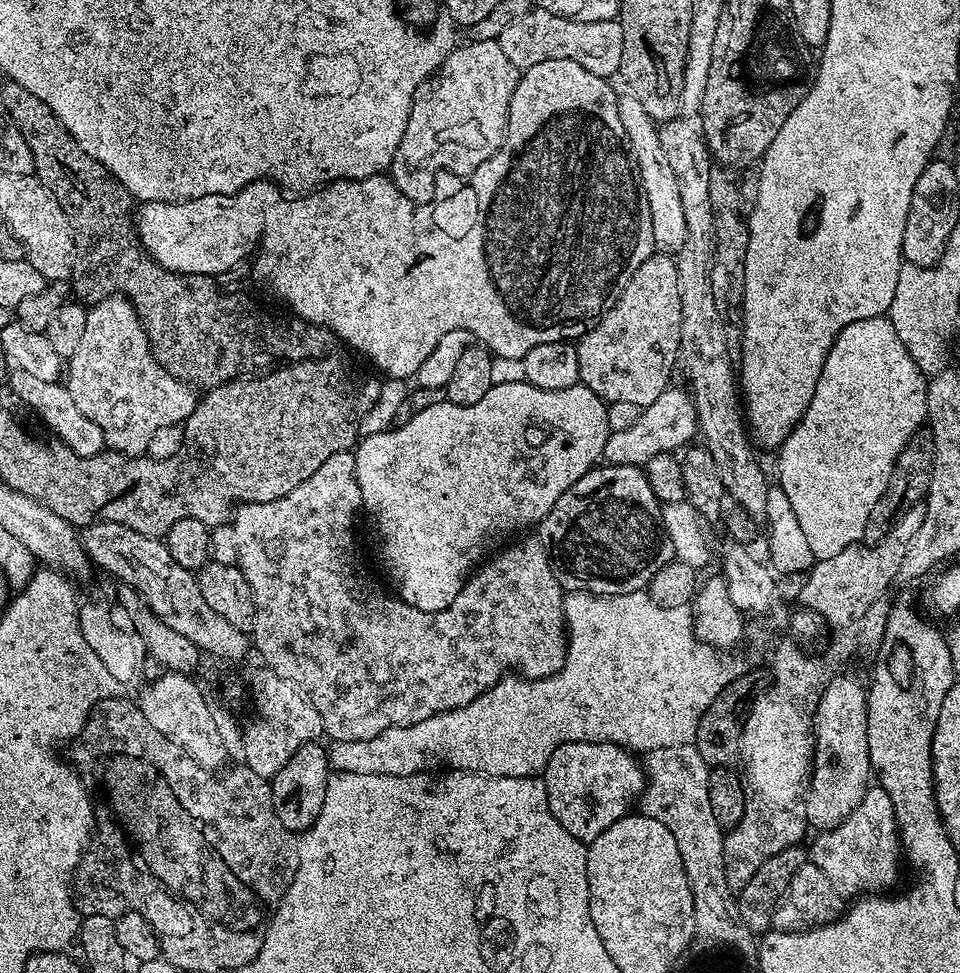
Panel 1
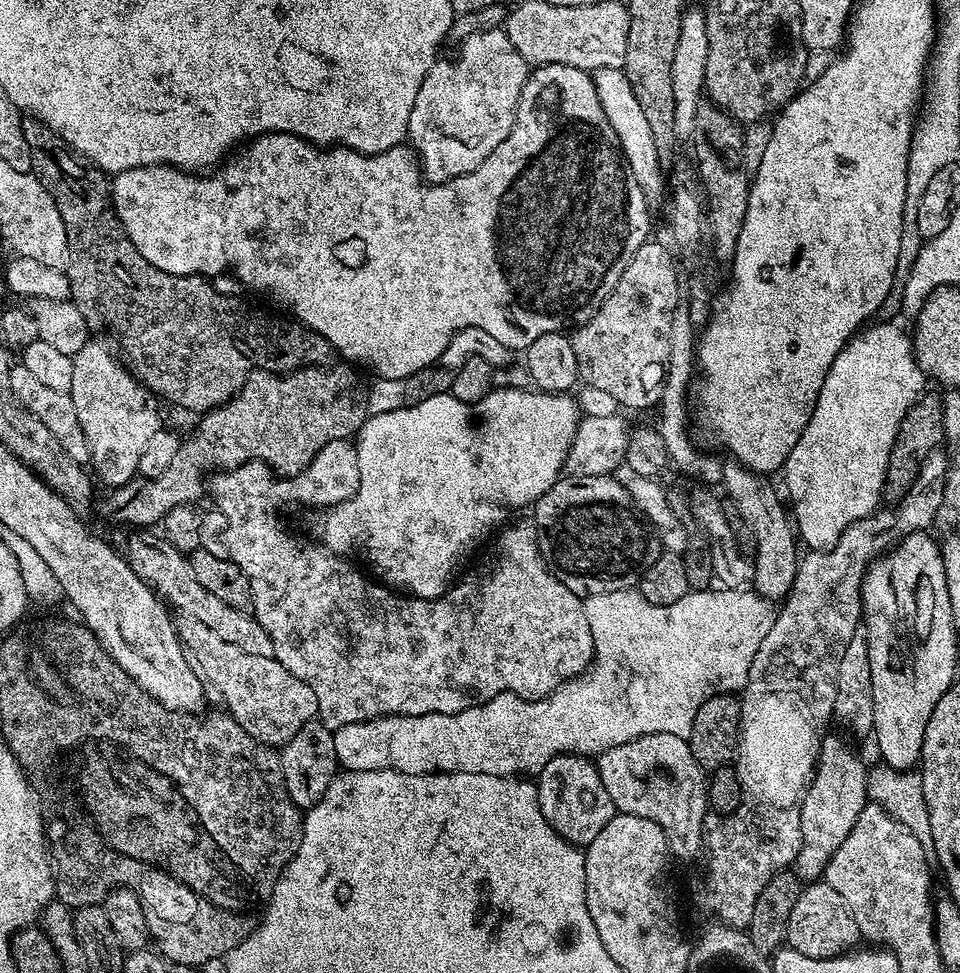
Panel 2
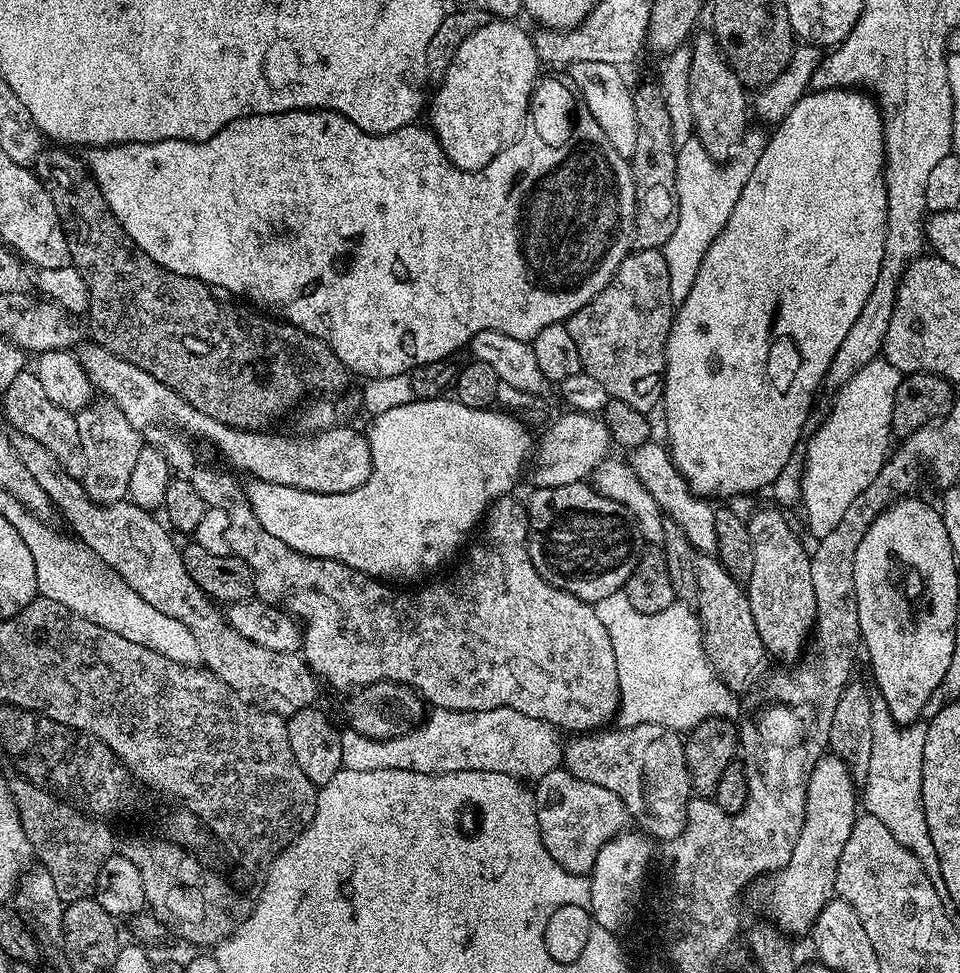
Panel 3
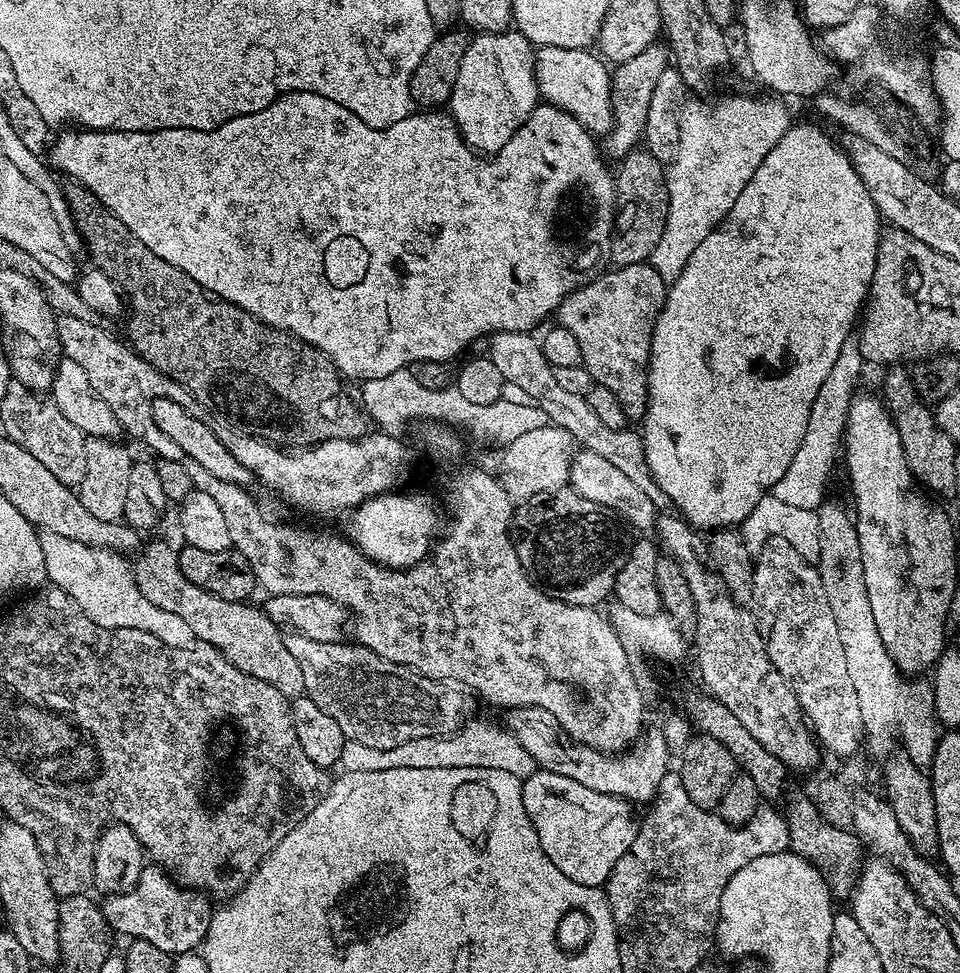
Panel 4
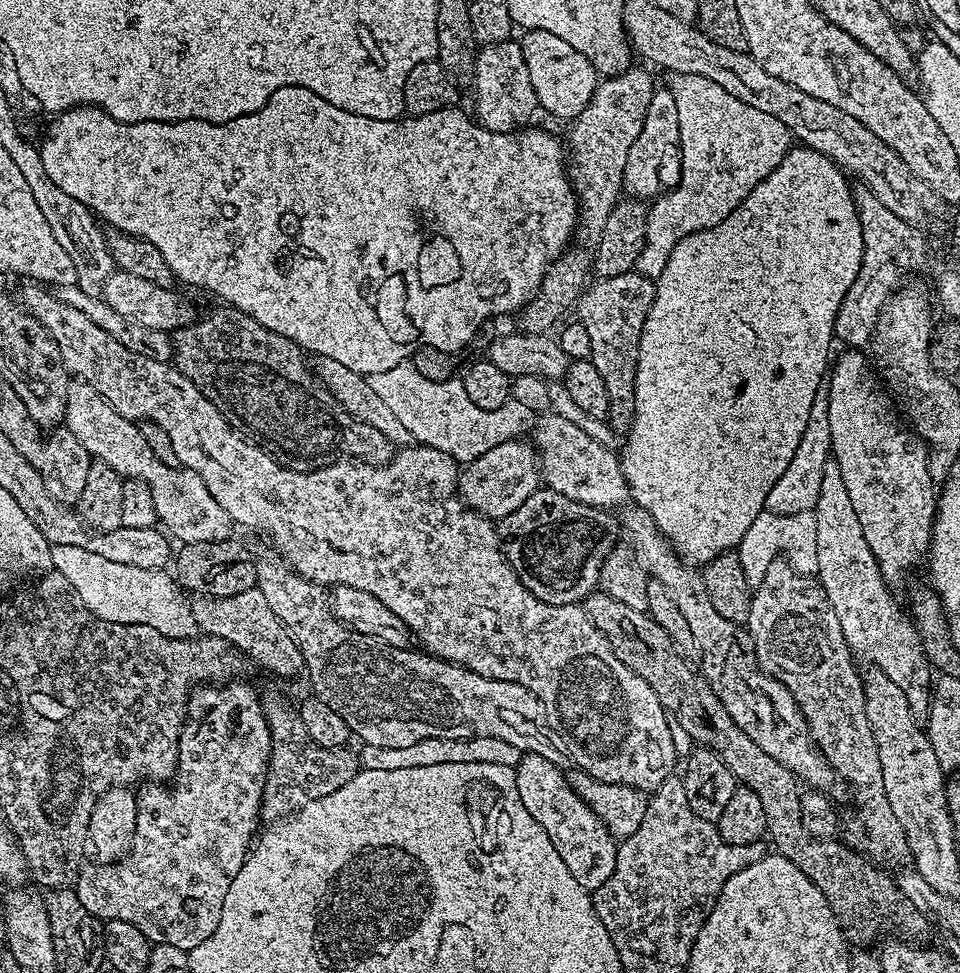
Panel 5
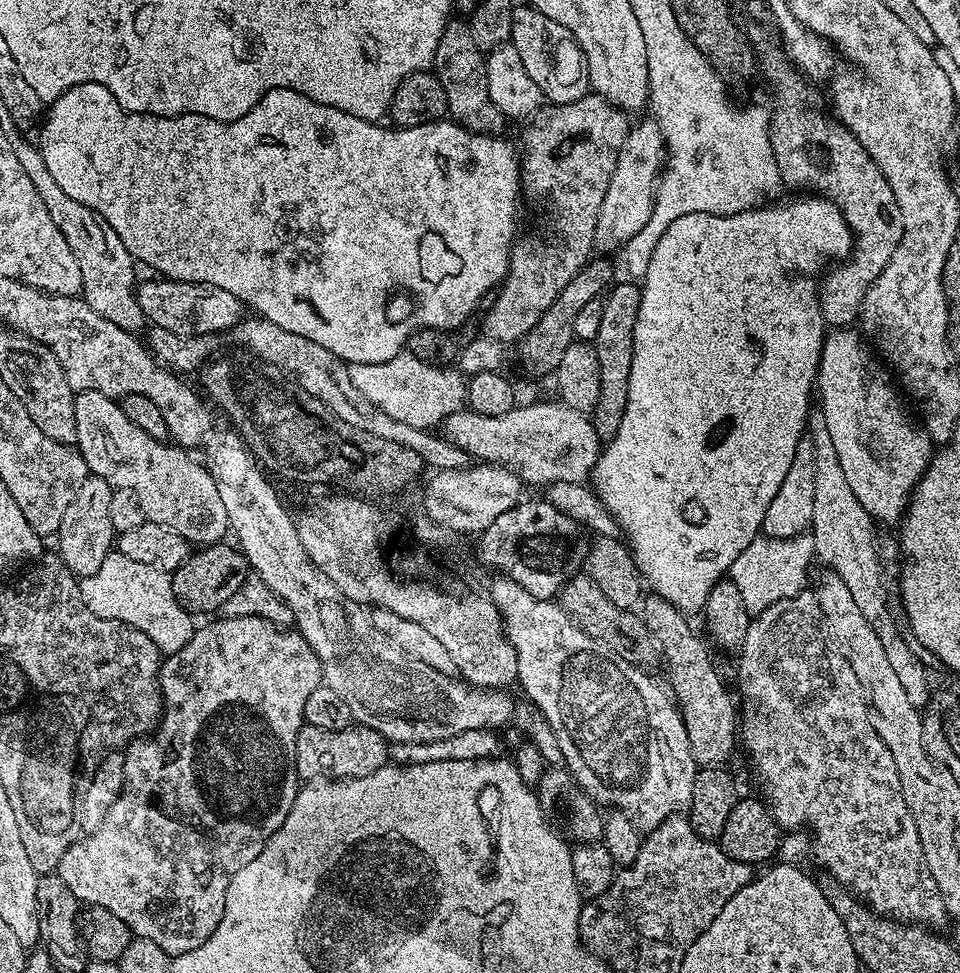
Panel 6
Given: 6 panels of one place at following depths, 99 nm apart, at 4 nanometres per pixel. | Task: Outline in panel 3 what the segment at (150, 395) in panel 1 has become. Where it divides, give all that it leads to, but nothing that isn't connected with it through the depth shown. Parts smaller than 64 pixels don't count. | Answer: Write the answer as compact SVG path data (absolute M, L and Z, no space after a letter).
M107 398L93 399L88 407L75 413L75 417L84 455L82 483L86 494L90 494L96 504L113 504L125 499L130 486L130 473L134 471L134 461L138 459L142 447L138 430L130 426L129 419L114 401Z

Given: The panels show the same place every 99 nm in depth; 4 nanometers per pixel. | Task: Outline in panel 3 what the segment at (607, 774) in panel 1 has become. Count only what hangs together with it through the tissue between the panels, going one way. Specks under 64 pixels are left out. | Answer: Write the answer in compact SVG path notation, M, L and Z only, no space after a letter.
M563 767L535 781L534 799L538 830L550 858L576 876L587 877L602 846L630 824L624 800L618 794L602 790L602 786L594 786L594 782L582 782L582 778L574 778L574 774Z

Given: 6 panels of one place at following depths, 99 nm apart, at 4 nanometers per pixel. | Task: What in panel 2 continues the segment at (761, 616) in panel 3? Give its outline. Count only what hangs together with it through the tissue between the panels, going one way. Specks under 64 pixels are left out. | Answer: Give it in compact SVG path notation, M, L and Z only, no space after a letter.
M728 462L723 465L724 479L722 489L726 500L737 508L742 521L753 532L757 550L754 557L755 568L753 570L754 590L760 596L767 596L769 600L776 602L788 595L792 589L792 583L796 578L796 544L798 548L798 536L794 531L793 521L789 513L780 505L780 496L772 489L771 479L765 478L759 472L752 472L743 464Z

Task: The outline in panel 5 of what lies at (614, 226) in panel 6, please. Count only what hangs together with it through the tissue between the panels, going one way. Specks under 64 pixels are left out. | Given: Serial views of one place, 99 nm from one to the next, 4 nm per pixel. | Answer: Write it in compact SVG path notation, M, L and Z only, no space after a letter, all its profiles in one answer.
M657 87L650 98L650 110L646 110L642 122L642 134L634 138L634 146L630 146L630 154L626 154L626 170L624 171L623 191L632 198L656 198L665 190L676 187L680 178L680 135L678 134L678 106L674 103L671 87Z

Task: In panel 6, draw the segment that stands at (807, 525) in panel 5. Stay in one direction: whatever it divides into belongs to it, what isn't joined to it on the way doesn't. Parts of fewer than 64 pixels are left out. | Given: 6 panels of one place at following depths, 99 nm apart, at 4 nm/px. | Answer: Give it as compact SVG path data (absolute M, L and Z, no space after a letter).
M810 534L791 536L783 540L773 536L759 535L738 558L734 558L734 566L730 579L738 586L742 597L742 606L746 606L749 617L755 618L764 612L774 602L782 602L786 598L794 598L805 591L810 584L808 563L817 557L815 539Z

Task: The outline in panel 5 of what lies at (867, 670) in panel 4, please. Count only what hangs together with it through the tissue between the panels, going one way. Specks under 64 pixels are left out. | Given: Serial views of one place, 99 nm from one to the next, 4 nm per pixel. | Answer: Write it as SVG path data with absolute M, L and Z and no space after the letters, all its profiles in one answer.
M836 465L825 467L824 474L822 476L821 489L818 490L818 502L815 503L813 512L815 514L815 522L817 523L818 572L816 576L823 589L826 590L827 600L831 604L831 609L834 610L835 617L838 618L838 624L842 628L843 636L846 638L848 648L857 659L860 659L861 661L864 659L868 661L866 663L869 665L872 665L875 668L880 668L892 682L895 682L897 686L901 687L903 694L906 696L907 702L910 704L911 713L914 714L917 719L927 719L929 706L931 704L931 687L934 683L934 674L931 664L925 657L923 646L913 621L904 614L900 617L894 598L888 590L888 588L890 588L889 583L886 579L884 579L883 574L881 574L877 559L874 558L873 551L870 550L870 546L866 543L865 535L862 534L862 524L858 519L858 514L855 513L854 506L851 503L850 494L846 491L846 484L842 481L841 472L838 470Z

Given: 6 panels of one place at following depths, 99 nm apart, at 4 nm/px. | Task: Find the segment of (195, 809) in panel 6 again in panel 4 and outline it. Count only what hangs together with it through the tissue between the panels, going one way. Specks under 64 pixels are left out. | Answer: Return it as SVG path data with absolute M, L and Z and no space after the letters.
M159 866L145 867L137 880L137 884L127 892L105 895L102 900L102 907L106 922L113 933L121 932L124 938L145 940L150 942L150 946L158 946L158 950L169 954L199 949L203 945L204 935L208 933L214 911L213 901L205 893L177 884L171 875Z

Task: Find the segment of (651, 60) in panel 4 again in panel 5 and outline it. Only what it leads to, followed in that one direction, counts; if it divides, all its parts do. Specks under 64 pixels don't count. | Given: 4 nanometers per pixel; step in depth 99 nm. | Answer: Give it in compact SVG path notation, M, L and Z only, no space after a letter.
M630 66L616 76L605 76L599 81L584 109L567 125L566 167L578 205L578 232L588 236L588 244L595 246L602 238L606 218L621 199L626 170L626 154L634 146L634 138L642 134L642 122L646 110L650 110L650 98L654 91L649 69Z

